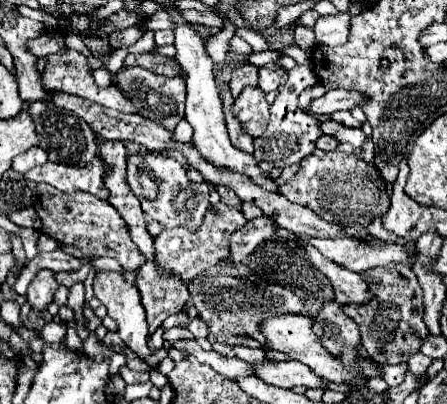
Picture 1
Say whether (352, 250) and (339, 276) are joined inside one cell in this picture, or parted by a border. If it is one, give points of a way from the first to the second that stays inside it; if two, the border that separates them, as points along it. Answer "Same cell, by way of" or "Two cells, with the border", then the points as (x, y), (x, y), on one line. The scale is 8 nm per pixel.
Two cells, with the border (311, 245), (316, 247), (318, 252), (321, 252), (327, 259), (337, 263), (337, 265), (341, 265), (341, 267), (345, 267), (349, 271), (362, 274)

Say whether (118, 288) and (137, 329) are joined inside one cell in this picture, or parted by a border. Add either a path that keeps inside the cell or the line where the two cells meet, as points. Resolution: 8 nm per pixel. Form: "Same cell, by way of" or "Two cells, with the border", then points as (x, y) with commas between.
Same cell, by way of (127, 309)

